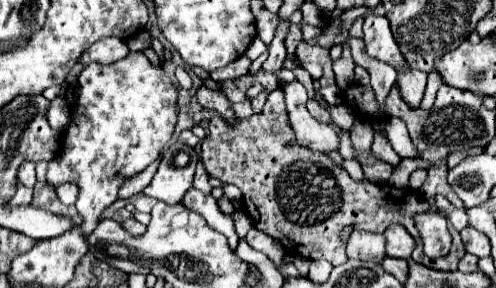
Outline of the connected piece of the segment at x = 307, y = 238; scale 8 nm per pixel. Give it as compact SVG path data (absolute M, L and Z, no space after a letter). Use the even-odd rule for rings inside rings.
M280 89L270 93L262 113L236 119L234 123L228 123L218 115L212 117L210 137L202 143L202 163L212 177L232 183L242 191L244 205L254 221L254 227L282 243L290 255L326 259L336 267L346 259L344 245L338 239L344 225L384 233L384 229L392 223L404 225L414 237L416 249L412 259L416 263L452 271L466 253L462 241L454 241L448 255L440 259L426 257L414 219L418 213L430 211L430 203L414 189L396 189L390 185L380 187L378 183L354 181L346 169L336 165L328 155L304 149L296 141L292 125L288 125L288 115L284 113L284 93L280 93Z

